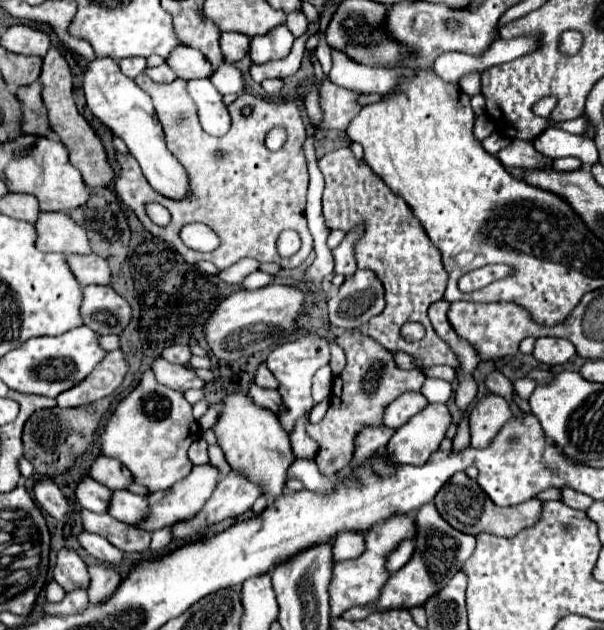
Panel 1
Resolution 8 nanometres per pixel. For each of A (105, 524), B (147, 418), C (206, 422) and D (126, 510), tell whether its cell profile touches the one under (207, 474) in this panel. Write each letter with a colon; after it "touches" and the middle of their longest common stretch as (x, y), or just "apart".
A: touches (141, 529)
B: touches (173, 484)
C: apart
D: touches (147, 509)

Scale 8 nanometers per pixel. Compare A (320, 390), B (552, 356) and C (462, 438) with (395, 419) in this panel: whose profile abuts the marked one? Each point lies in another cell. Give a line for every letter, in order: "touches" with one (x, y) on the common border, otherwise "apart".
A: apart
B: apart
C: apart

